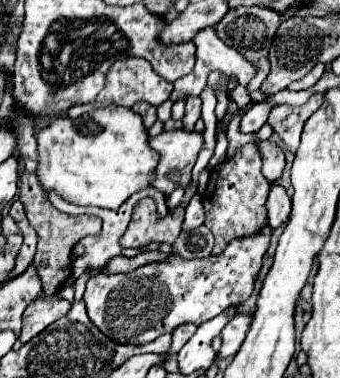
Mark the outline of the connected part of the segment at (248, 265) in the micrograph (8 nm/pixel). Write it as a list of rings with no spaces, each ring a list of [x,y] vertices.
[[[266,228],[262,234],[234,240],[222,254],[204,260],[188,260],[170,254],[162,262],[140,266],[128,274],[90,276],[84,292],[88,316],[118,344],[152,342],[156,336],[168,334],[168,330],[176,330],[186,322],[200,326],[252,294],[256,276],[262,268],[262,256],[270,244],[270,234],[272,230]]]

